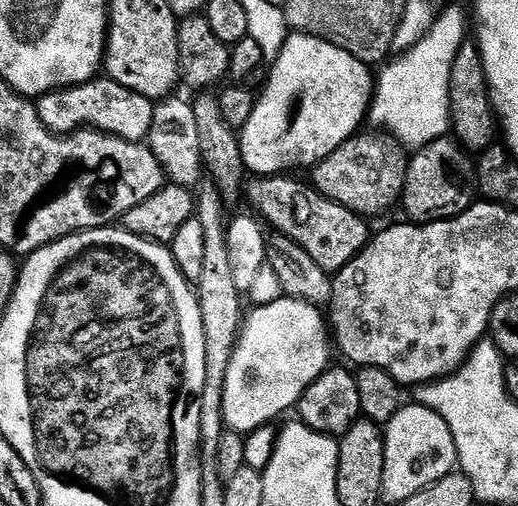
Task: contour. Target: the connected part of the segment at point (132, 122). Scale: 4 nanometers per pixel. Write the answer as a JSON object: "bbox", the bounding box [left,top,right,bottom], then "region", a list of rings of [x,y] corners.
{"bbox":[36,78,155,141],"region":[[[94,78],[85,84],[75,84],[71,88],[48,92],[36,101],[36,105],[39,118],[52,132],[68,134],[96,130],[135,141],[148,137],[155,107],[154,101],[108,78]]]}

